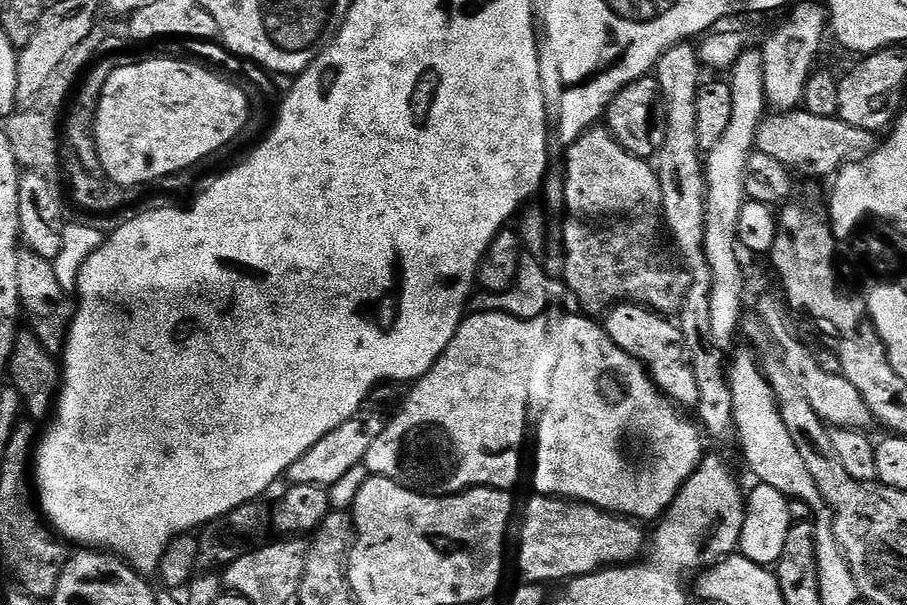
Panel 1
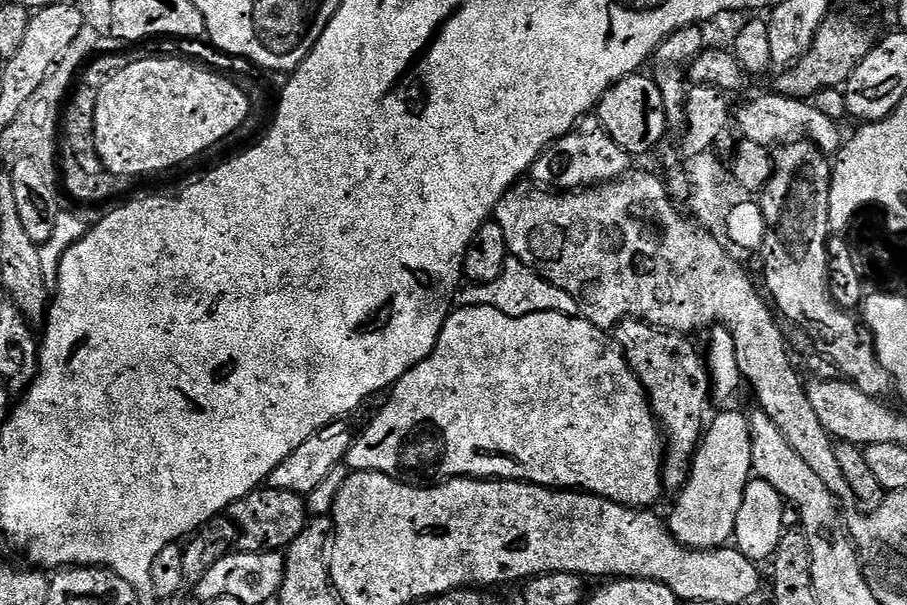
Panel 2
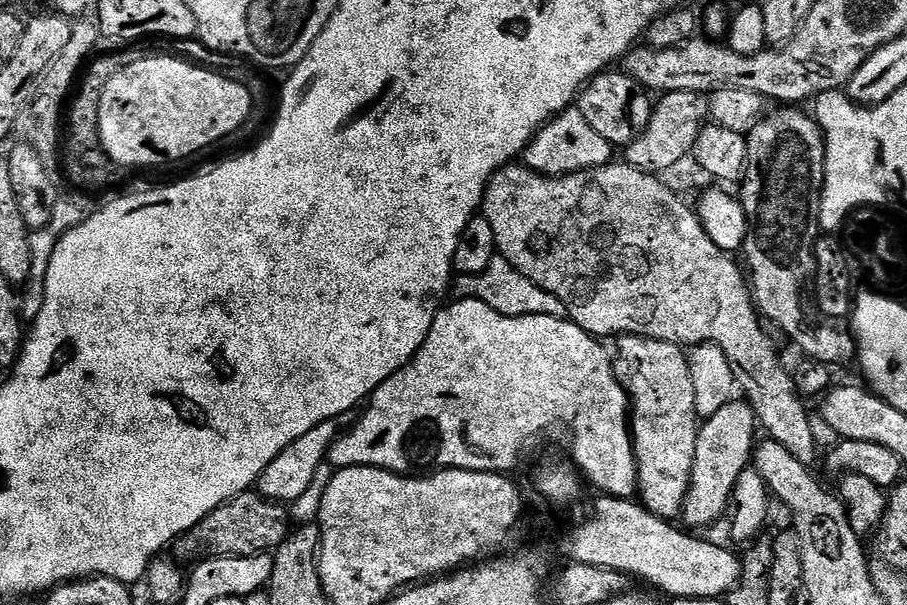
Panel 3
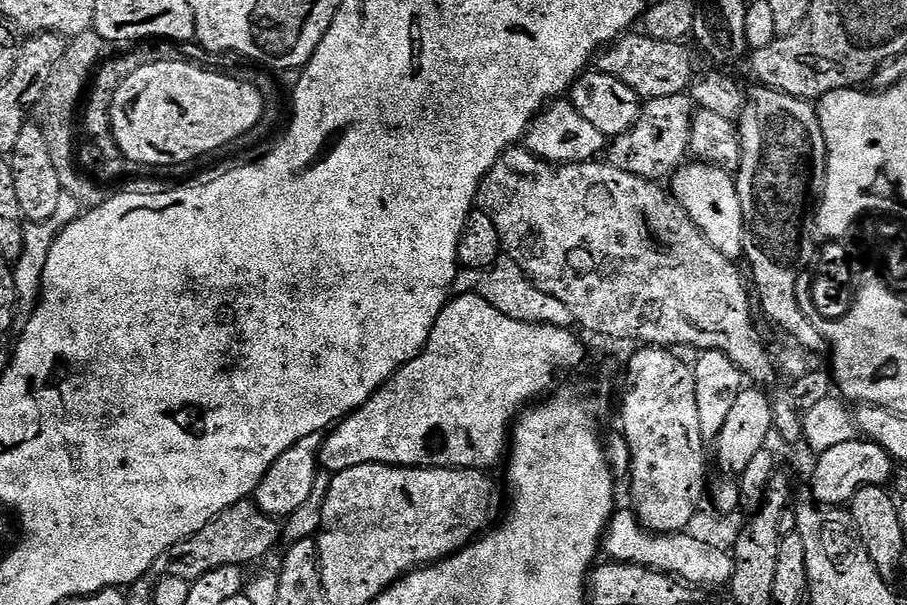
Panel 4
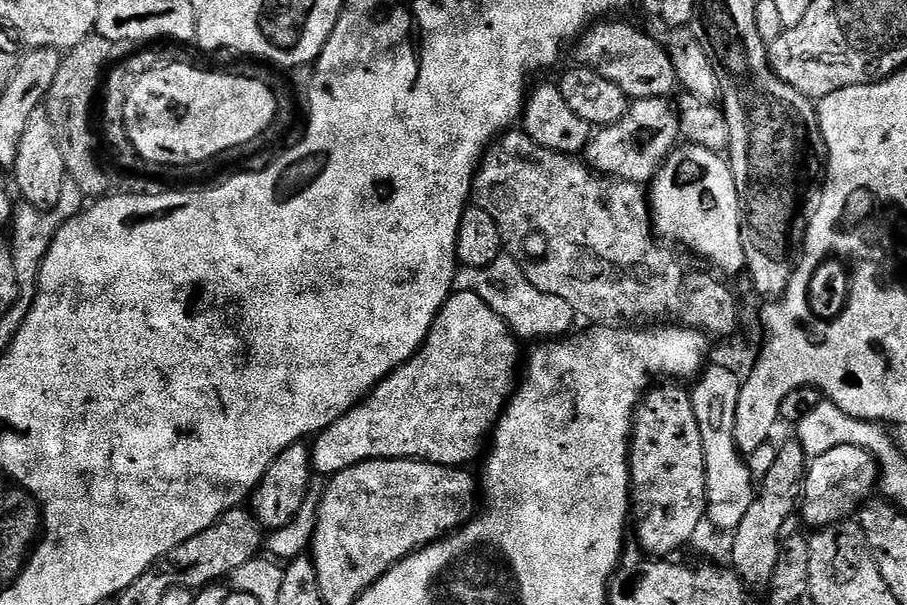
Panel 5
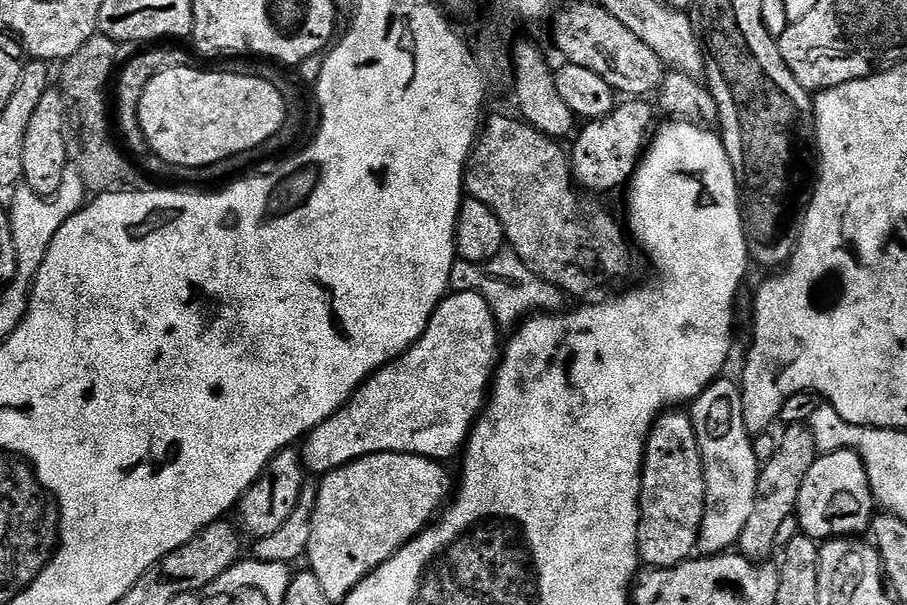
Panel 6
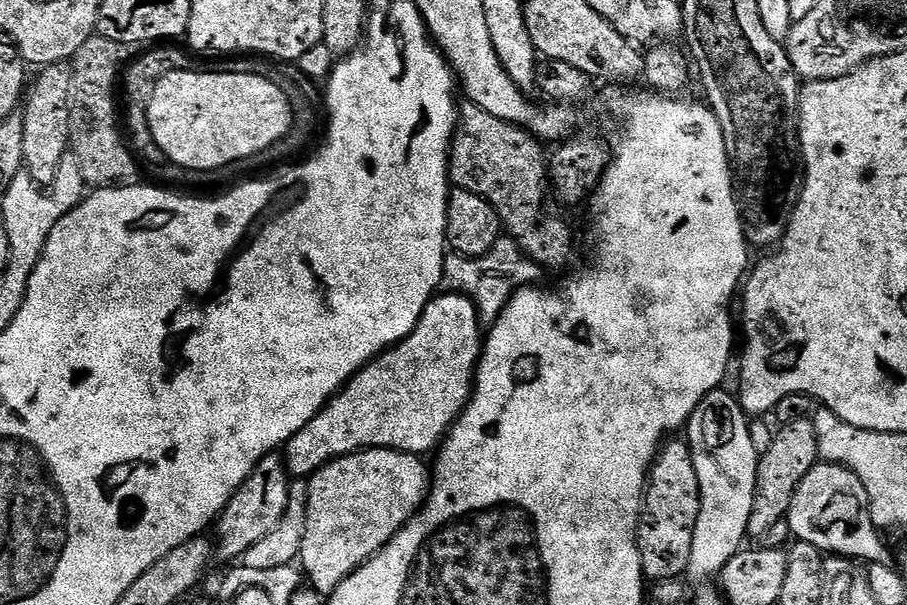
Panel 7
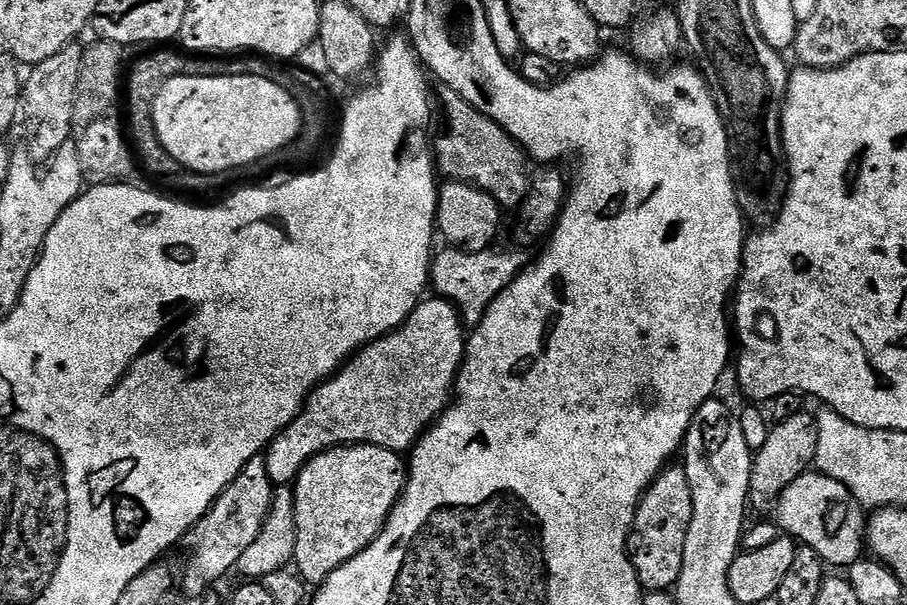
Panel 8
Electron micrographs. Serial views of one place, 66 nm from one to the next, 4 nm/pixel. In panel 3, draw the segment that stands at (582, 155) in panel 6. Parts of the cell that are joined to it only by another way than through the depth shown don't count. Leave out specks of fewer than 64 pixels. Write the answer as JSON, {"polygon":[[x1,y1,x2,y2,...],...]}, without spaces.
{"polygon":[[670,92,661,95,654,104,651,126,634,143,627,145,626,162,643,172,661,174,663,170,673,167,674,162,681,162,693,155,693,148,709,116,710,100,707,95,699,92]]}

